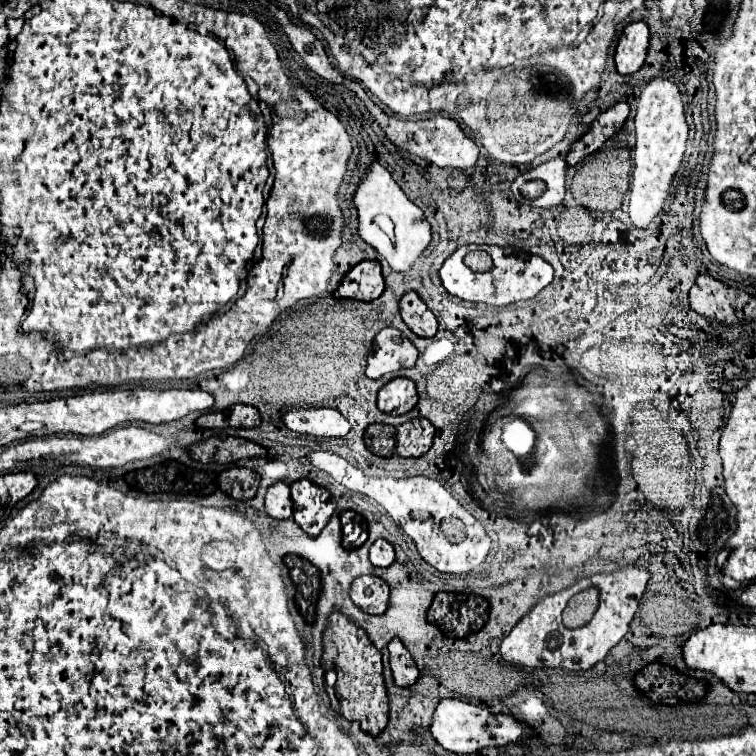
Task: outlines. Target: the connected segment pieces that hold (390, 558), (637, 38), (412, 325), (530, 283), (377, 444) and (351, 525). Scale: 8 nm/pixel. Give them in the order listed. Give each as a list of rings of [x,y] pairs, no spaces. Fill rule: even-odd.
[[[377,539],[369,549],[369,559],[375,567],[389,567],[395,561],[393,545],[385,539]]]
[[[643,21],[627,25],[615,49],[615,69],[621,75],[635,73],[645,61],[647,47],[649,47],[649,27]]]
[[[409,291],[399,301],[401,317],[405,325],[419,337],[435,337],[437,333],[437,319],[427,309],[427,305],[421,301],[421,297],[415,291]]]
[[[463,245],[451,257],[445,259],[445,263],[439,269],[439,277],[441,277],[441,283],[447,289],[447,293],[455,295],[463,301],[487,303],[487,305],[509,305],[509,303],[515,303],[515,301],[533,299],[541,289],[545,289],[553,281],[553,267],[545,259],[535,257],[535,255],[531,255],[529,261],[521,261],[515,255],[505,257],[503,249],[495,247],[495,245],[483,245],[483,247]],[[477,249],[483,249],[491,255],[491,259],[493,259],[493,269],[491,271],[475,273],[469,267],[463,265],[463,255],[469,253],[469,251],[477,251]]]
[[[373,423],[365,429],[365,447],[375,455],[393,455],[395,449],[395,427]]]
[[[355,511],[341,513],[341,533],[343,533],[343,547],[347,549],[361,547],[367,541],[367,527]]]

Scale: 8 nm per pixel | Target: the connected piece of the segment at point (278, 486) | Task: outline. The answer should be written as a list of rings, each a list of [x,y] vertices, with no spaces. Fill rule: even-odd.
[[[275,483],[267,489],[265,495],[265,511],[273,519],[291,519],[293,517],[293,499],[287,483]]]

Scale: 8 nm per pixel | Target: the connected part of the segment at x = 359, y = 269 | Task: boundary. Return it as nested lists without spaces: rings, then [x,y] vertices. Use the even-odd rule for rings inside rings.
[[[361,261],[339,283],[333,297],[373,301],[383,293],[383,275],[379,261]]]

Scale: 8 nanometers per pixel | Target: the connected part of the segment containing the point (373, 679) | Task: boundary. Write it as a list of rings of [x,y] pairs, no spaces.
[[[331,613],[323,635],[323,661],[337,671],[337,683],[327,687],[331,707],[347,721],[357,721],[361,731],[377,737],[389,721],[389,697],[383,679],[383,663],[379,651],[367,639],[367,633],[351,623],[343,613]]]

